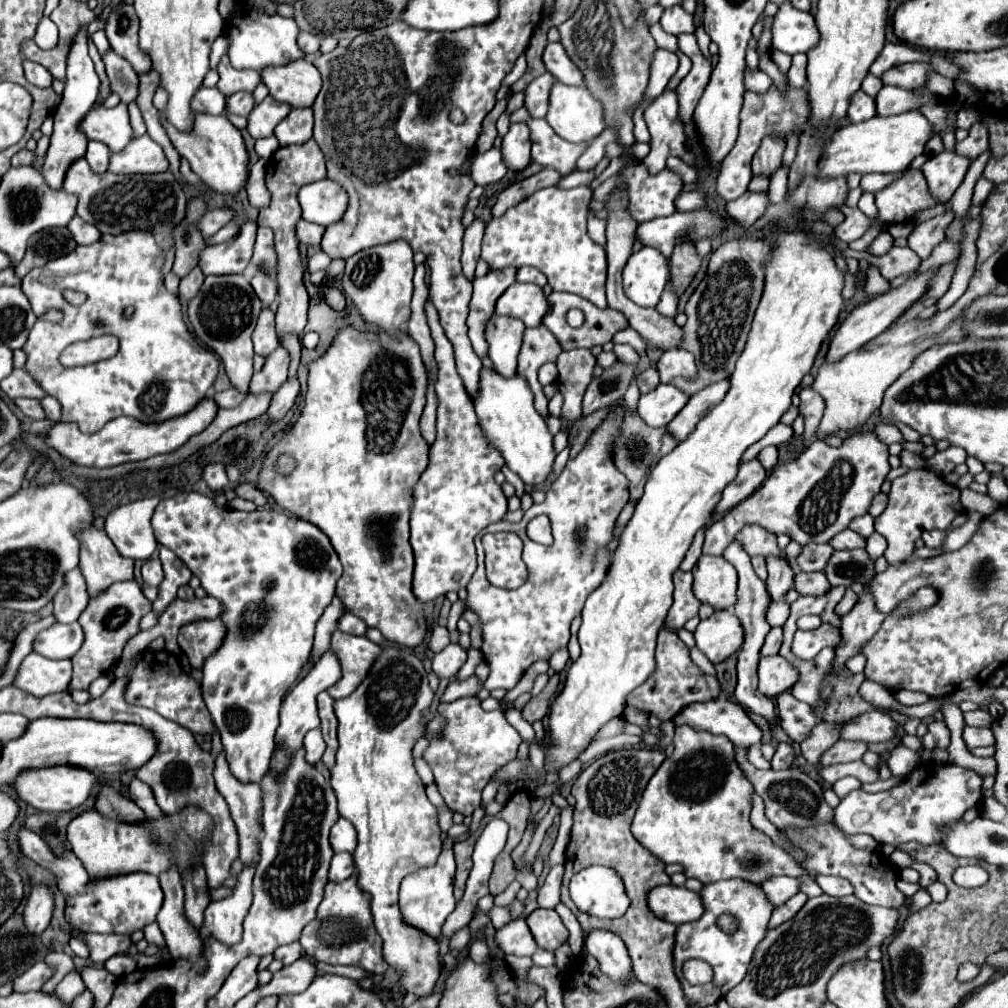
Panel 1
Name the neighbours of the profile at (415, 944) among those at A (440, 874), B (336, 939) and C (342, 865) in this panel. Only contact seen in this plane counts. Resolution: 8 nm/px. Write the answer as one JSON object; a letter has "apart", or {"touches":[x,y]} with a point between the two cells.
{"A":{"touches":[398,896]},"B":{"touches":[372,919]},"C":{"touches":[353,863]}}

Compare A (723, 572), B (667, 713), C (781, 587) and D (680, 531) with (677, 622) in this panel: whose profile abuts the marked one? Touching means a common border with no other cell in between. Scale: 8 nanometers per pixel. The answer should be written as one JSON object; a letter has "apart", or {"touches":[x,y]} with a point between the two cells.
{"A":{"touches":[692,588]},"B":{"touches":[670,628]},"C":"apart","D":{"touches":[672,596]}}

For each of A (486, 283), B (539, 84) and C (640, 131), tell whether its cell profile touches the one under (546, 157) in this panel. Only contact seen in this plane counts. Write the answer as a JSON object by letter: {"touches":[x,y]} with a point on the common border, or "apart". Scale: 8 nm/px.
{"A":"apart","B":{"touches":[530,114]},"C":"apart"}

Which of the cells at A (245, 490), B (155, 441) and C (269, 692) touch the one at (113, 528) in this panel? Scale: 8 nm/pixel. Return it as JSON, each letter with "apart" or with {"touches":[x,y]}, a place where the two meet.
{"A":"apart","B":"apart","C":{"touches":[151,525]}}

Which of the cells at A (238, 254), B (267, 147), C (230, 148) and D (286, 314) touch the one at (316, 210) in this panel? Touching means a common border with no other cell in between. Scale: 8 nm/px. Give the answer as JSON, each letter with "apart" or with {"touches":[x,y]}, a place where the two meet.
{"A":"apart","B":"apart","C":"apart","D":{"touches":[298,192]}}

